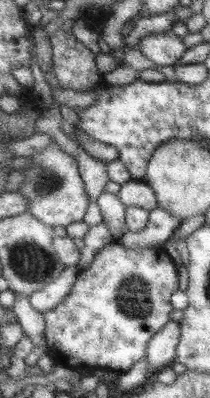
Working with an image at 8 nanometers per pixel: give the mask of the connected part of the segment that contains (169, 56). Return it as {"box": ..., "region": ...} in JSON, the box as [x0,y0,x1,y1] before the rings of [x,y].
{"box":[135,29,186,66],"region":[[[171,29],[143,36],[135,47],[156,66],[173,66],[186,49]]]}

